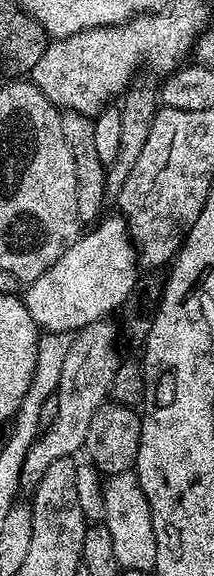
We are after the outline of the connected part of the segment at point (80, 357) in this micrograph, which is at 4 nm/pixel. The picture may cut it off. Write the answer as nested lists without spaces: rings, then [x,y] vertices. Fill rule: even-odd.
[[[112,320],[90,324],[73,337],[66,352],[66,361],[62,364],[62,376],[58,376],[55,392],[58,414],[26,452],[20,473],[21,487],[35,488],[42,480],[46,468],[54,464],[54,460],[72,458],[84,450],[86,432],[90,432],[90,420],[94,420],[94,412],[98,412],[98,408],[109,401],[114,372],[122,361],[121,355],[116,355],[116,340],[118,341],[118,326]]]

